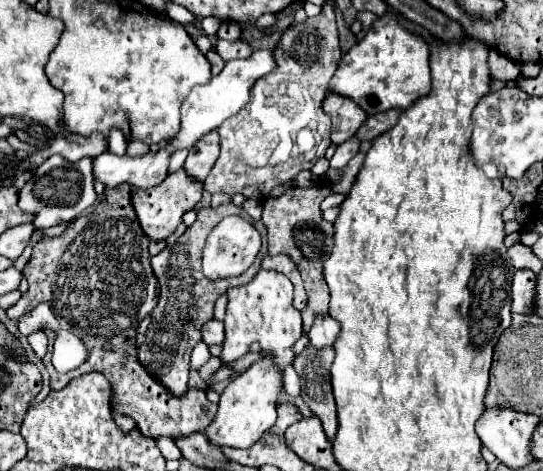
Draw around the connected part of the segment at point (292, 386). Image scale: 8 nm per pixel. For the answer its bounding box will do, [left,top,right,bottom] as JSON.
[283,364,301,397]

